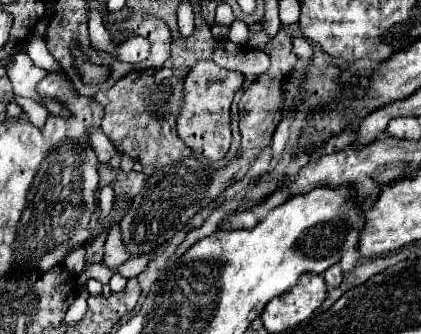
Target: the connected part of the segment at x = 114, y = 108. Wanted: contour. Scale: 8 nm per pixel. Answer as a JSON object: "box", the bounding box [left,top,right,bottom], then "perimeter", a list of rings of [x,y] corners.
{"box":[93,72,195,168],"perimeter":[[[129,72],[127,76],[119,78],[115,86],[109,90],[101,90],[93,96],[103,108],[103,132],[111,142],[127,156],[139,160],[143,166],[161,168],[181,158],[195,157],[195,152],[183,144],[177,134],[177,116],[183,104],[183,88],[175,90],[173,86],[163,92],[155,84],[155,76],[147,72]]]}

